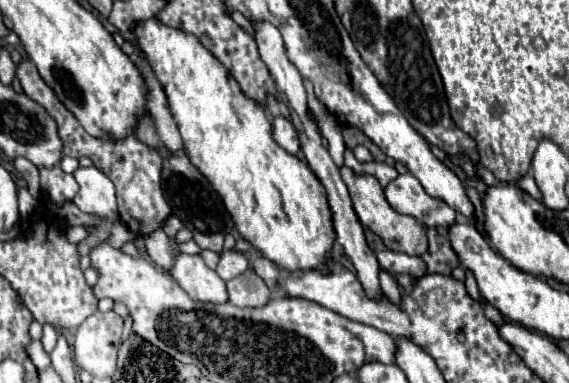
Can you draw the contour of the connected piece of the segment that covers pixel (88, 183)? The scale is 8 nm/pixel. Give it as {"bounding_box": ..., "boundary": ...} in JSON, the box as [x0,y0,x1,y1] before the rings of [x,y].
{"bounding_box":[73,166,119,224],"boundary":[[[95,166],[77,168],[73,176],[79,184],[79,192],[73,198],[79,210],[97,216],[101,220],[107,220],[109,224],[117,222],[119,212],[117,212],[113,182]]]}

